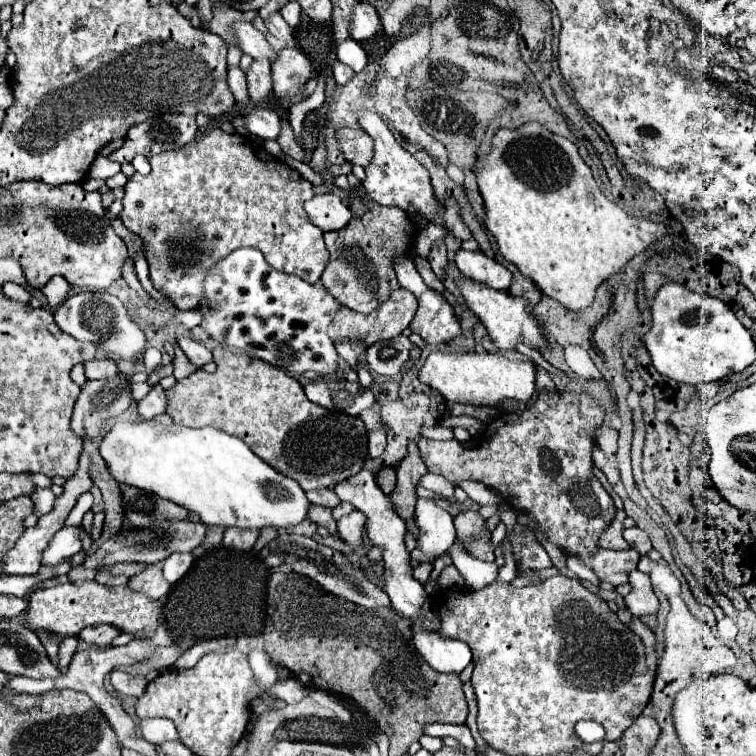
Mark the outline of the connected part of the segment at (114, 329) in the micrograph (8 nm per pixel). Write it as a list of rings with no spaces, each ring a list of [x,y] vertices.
[[[79,293],[67,297],[55,311],[57,325],[79,341],[93,341],[113,359],[135,359],[145,349],[143,331],[127,317],[121,301],[109,293]]]

